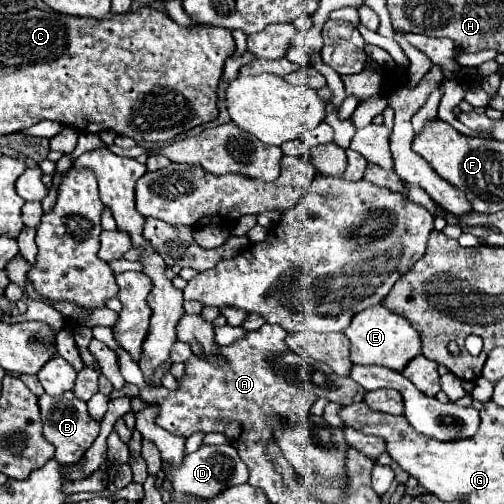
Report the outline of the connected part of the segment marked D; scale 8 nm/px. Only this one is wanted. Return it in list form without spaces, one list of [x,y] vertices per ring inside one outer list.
[[[225,443],[225,445],[201,445],[195,453],[187,455],[183,459],[183,463],[167,475],[167,479],[171,481],[171,487],[177,493],[195,495],[201,499],[211,499],[211,497],[219,495],[221,491],[225,491],[227,487],[247,483],[247,467],[243,465],[237,451],[229,443]]]

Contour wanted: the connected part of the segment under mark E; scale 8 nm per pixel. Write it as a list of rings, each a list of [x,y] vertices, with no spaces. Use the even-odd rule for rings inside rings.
[[[385,305],[369,307],[351,319],[351,325],[343,331],[351,341],[351,363],[353,365],[381,365],[393,371],[403,371],[407,363],[421,355],[421,337],[415,333],[407,319],[391,313]]]

